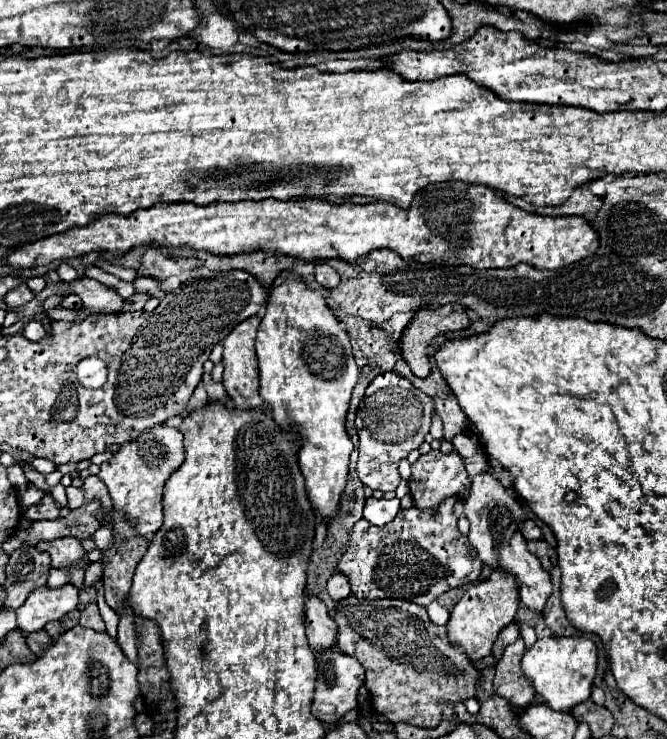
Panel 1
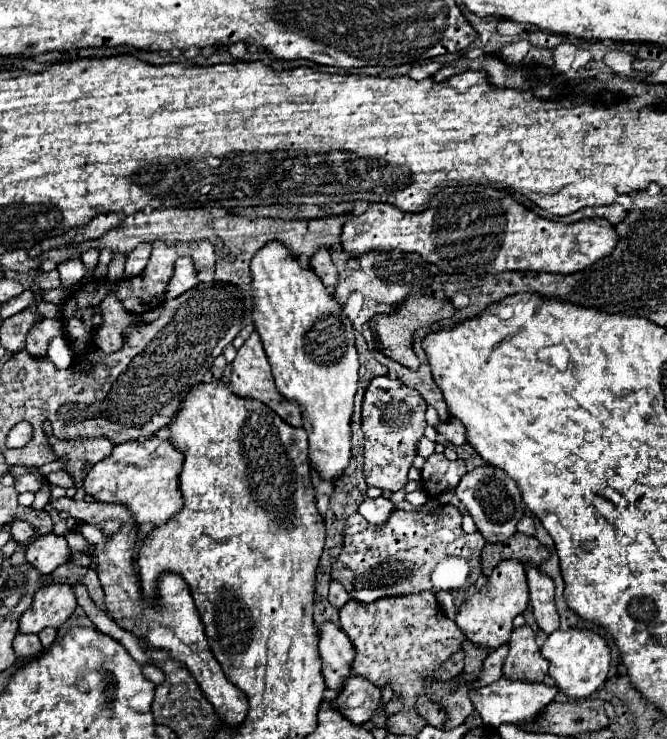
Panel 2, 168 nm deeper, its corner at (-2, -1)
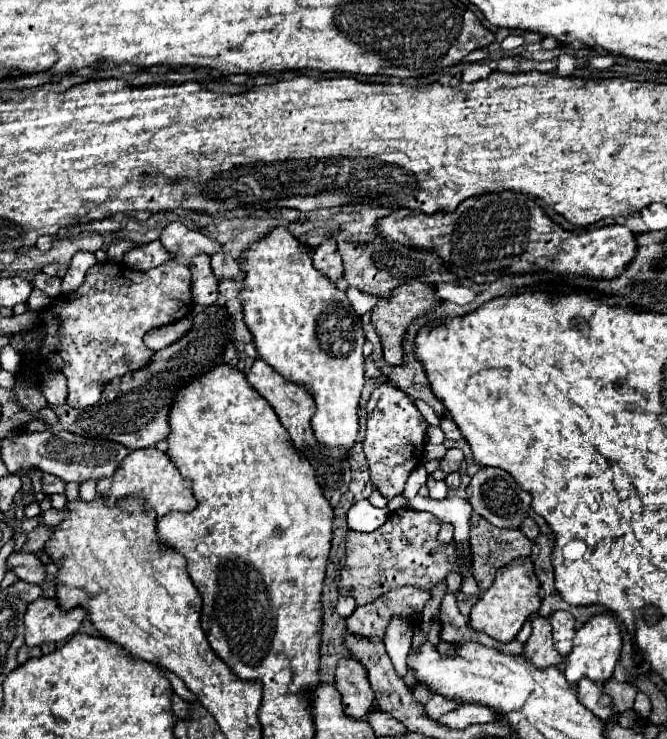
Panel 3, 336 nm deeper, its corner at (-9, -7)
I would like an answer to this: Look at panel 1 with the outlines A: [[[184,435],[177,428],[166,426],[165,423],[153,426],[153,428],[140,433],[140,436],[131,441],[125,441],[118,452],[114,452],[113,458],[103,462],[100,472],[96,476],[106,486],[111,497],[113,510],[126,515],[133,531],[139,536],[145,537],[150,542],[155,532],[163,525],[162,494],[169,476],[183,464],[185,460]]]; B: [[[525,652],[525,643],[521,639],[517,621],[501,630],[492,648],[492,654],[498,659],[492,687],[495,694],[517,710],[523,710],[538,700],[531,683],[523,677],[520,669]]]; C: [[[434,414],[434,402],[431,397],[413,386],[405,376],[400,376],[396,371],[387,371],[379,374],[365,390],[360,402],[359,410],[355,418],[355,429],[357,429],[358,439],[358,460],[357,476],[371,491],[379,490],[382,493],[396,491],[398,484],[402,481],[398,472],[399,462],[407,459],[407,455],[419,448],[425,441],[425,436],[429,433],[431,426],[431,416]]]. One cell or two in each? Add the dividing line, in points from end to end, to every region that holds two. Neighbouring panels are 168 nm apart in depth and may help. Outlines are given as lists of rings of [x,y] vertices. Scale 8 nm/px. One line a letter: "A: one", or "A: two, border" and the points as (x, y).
A: one
B: two, border (520, 637), (510, 643), (502, 651), (498, 659)
C: one

